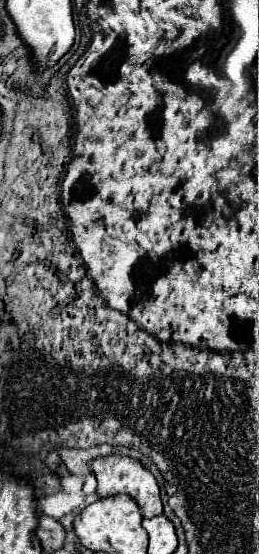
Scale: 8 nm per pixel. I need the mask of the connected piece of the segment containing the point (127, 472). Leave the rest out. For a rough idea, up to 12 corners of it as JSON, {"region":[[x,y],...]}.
{"region":[[110,455],[90,467],[98,495],[124,493],[146,519],[162,513],[158,483],[142,463]]}

